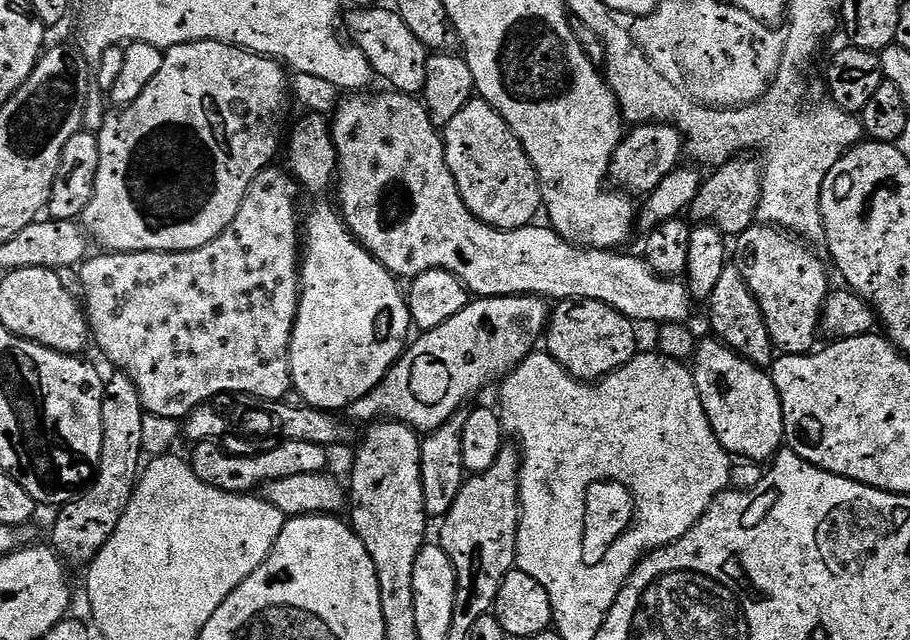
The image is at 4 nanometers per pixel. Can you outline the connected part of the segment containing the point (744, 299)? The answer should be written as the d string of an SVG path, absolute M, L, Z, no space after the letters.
M730 262L722 270L714 294L706 301L708 320L712 323L711 335L730 346L742 358L746 358L755 368L771 369L774 359L772 335L766 326L766 318L762 318L762 306L758 306L758 298L746 286L746 278L742 278L740 267Z

